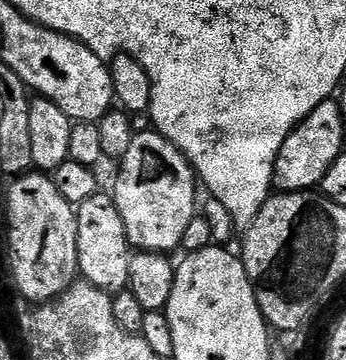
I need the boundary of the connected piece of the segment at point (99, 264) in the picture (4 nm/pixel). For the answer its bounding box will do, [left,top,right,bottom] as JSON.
[76,190,132,293]

